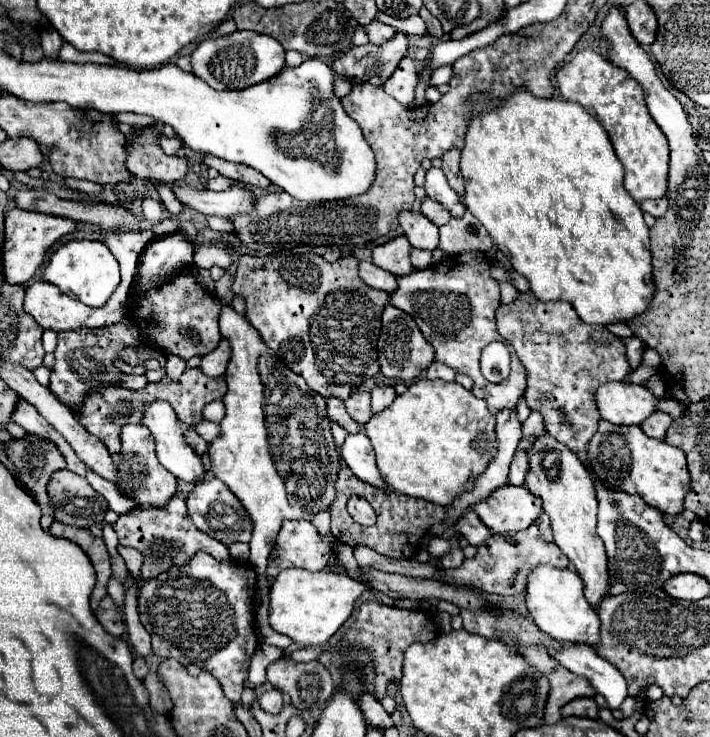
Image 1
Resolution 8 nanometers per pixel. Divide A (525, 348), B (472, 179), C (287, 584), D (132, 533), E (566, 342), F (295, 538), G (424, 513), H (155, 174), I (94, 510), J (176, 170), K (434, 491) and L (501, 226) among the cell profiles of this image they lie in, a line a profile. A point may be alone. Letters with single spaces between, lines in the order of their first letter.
A E
B L
C
D
F
G
H J
I
K

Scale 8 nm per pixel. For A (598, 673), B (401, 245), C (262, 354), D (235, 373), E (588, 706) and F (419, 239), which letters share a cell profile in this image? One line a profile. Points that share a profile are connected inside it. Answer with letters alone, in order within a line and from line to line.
A
B
C D
E
F

